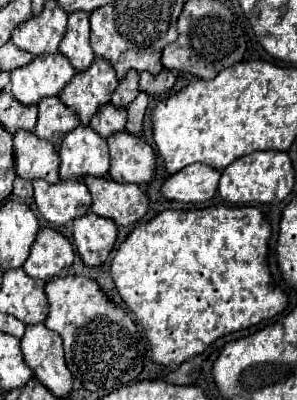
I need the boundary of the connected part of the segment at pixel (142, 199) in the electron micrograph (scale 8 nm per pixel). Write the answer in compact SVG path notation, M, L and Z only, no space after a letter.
M83 178L93 198L91 210L121 226L135 224L147 212L147 196L137 184L119 184L111 178Z

